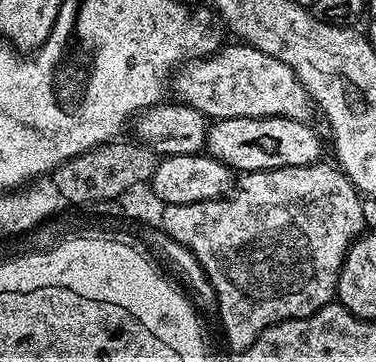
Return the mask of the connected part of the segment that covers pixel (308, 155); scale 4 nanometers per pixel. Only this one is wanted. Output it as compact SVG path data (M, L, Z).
M219 117L210 126L205 152L239 174L316 165L323 160L322 141L312 126L304 121L283 117Z

